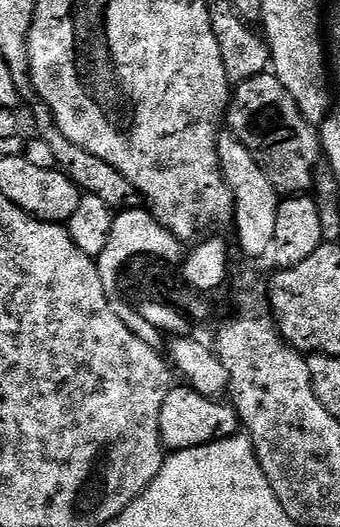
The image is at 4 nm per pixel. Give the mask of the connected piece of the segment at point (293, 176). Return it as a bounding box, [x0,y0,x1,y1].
[226,74,322,196]

